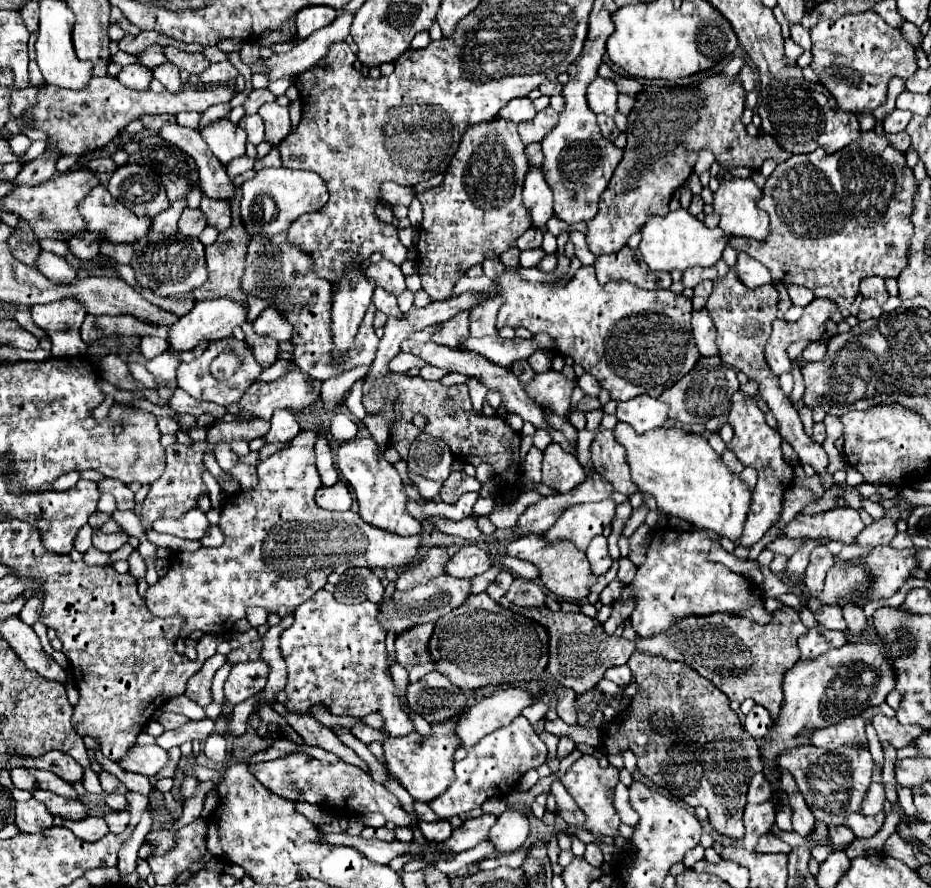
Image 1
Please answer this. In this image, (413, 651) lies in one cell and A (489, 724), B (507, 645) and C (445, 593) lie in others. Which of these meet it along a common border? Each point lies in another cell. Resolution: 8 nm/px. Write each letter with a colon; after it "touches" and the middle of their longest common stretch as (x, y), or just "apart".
A: apart
B: touches (429, 649)
C: touches (415, 624)

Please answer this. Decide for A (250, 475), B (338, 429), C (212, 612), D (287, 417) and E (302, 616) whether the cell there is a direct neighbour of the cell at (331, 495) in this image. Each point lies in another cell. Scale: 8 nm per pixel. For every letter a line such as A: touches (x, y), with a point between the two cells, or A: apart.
A: apart
B: apart
C: touches (324, 508)
D: apart
E: apart

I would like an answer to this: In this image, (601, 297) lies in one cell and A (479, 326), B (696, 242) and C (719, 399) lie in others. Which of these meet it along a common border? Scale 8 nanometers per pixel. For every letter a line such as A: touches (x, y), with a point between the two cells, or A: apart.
A: touches (497, 311)
B: apart
C: touches (680, 378)

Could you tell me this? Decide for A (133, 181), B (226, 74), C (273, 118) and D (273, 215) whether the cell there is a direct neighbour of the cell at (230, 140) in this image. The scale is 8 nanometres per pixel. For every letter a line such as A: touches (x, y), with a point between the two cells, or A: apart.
A: apart
B: apart
C: apart
D: apart

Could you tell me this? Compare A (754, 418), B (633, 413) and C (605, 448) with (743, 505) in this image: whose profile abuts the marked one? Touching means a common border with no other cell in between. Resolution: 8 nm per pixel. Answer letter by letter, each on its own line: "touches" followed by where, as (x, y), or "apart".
A: touches (746, 516)
B: touches (642, 432)
C: touches (626, 458)

